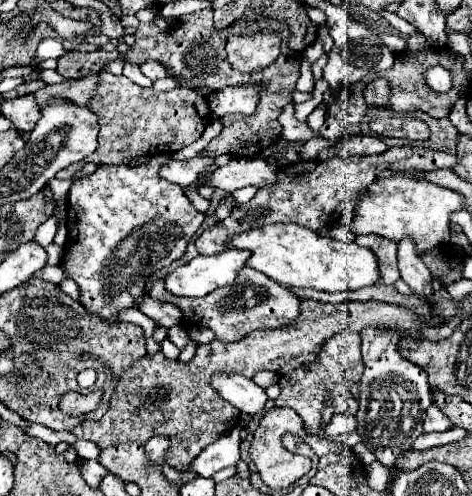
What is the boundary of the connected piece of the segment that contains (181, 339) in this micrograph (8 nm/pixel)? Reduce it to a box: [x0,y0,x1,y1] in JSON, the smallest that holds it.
[166,325,190,349]

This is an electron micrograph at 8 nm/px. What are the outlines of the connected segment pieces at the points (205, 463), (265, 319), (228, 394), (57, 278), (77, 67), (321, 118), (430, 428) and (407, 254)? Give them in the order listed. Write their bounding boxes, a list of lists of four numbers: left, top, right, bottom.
[[180,429,240,477],[148,267,300,341],[212,375,268,415],[34,265,66,285],[58,53,120,77],[306,104,326,133],[424,405,452,433],[398,239,434,297]]

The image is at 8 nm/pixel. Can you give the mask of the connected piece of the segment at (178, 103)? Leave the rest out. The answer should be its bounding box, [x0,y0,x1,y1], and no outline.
[55,71,210,180]

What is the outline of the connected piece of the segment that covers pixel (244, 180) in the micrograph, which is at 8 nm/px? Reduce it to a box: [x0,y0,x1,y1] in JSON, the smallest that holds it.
[202,157,278,193]

